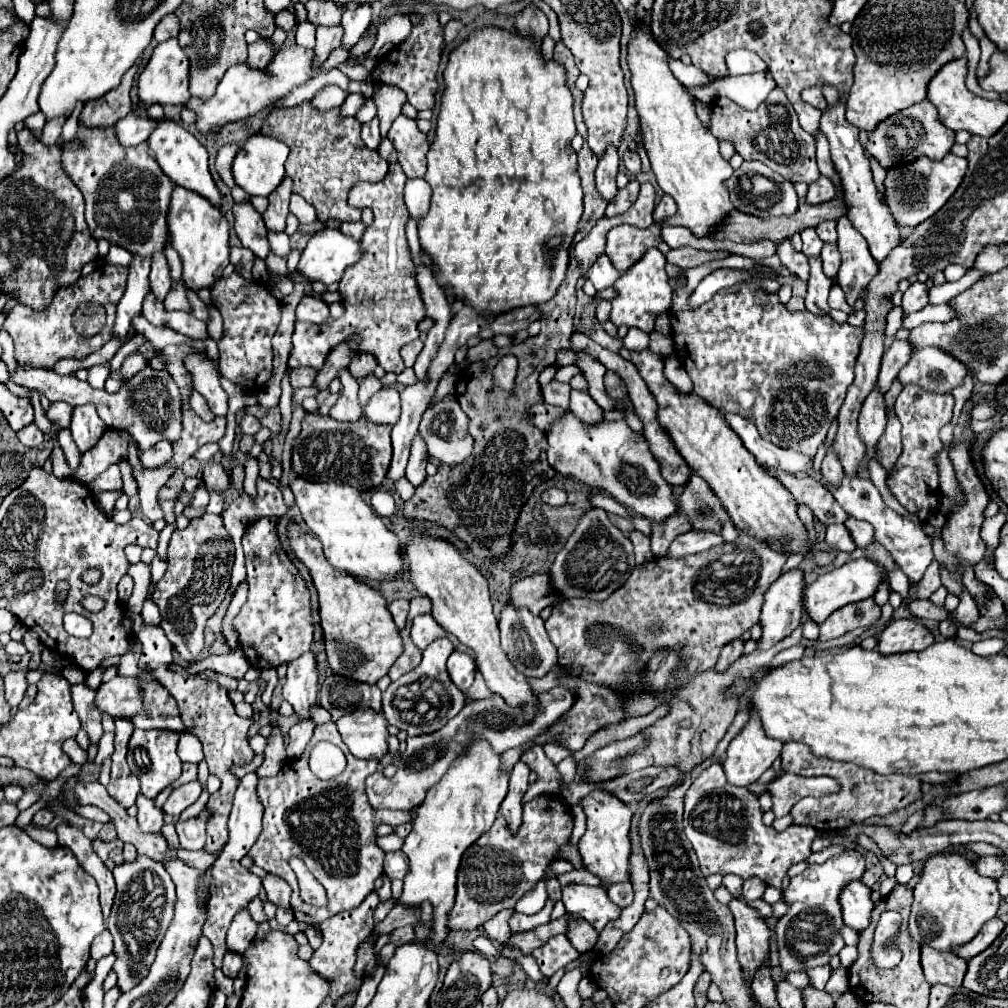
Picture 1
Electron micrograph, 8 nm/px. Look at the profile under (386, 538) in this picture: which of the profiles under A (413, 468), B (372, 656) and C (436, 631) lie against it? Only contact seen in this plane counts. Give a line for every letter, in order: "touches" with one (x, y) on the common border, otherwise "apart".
A: apart
B: touches (328, 560)
C: apart

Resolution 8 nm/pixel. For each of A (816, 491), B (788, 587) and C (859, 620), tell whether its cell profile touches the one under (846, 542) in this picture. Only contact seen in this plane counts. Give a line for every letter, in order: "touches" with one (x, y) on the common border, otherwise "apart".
A: touches (835, 523)
B: apart
C: apart

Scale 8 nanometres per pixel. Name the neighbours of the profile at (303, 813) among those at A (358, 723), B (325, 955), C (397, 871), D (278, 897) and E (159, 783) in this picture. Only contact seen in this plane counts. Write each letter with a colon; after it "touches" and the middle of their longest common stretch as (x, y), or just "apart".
A: touches (345, 744)
B: touches (346, 910)
C: touches (383, 862)
D: touches (280, 877)
E: apart

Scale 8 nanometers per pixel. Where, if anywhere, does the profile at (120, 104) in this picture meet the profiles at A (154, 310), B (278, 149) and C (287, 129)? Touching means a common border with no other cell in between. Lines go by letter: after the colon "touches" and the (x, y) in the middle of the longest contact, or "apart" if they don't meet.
A: apart
B: apart
C: apart

